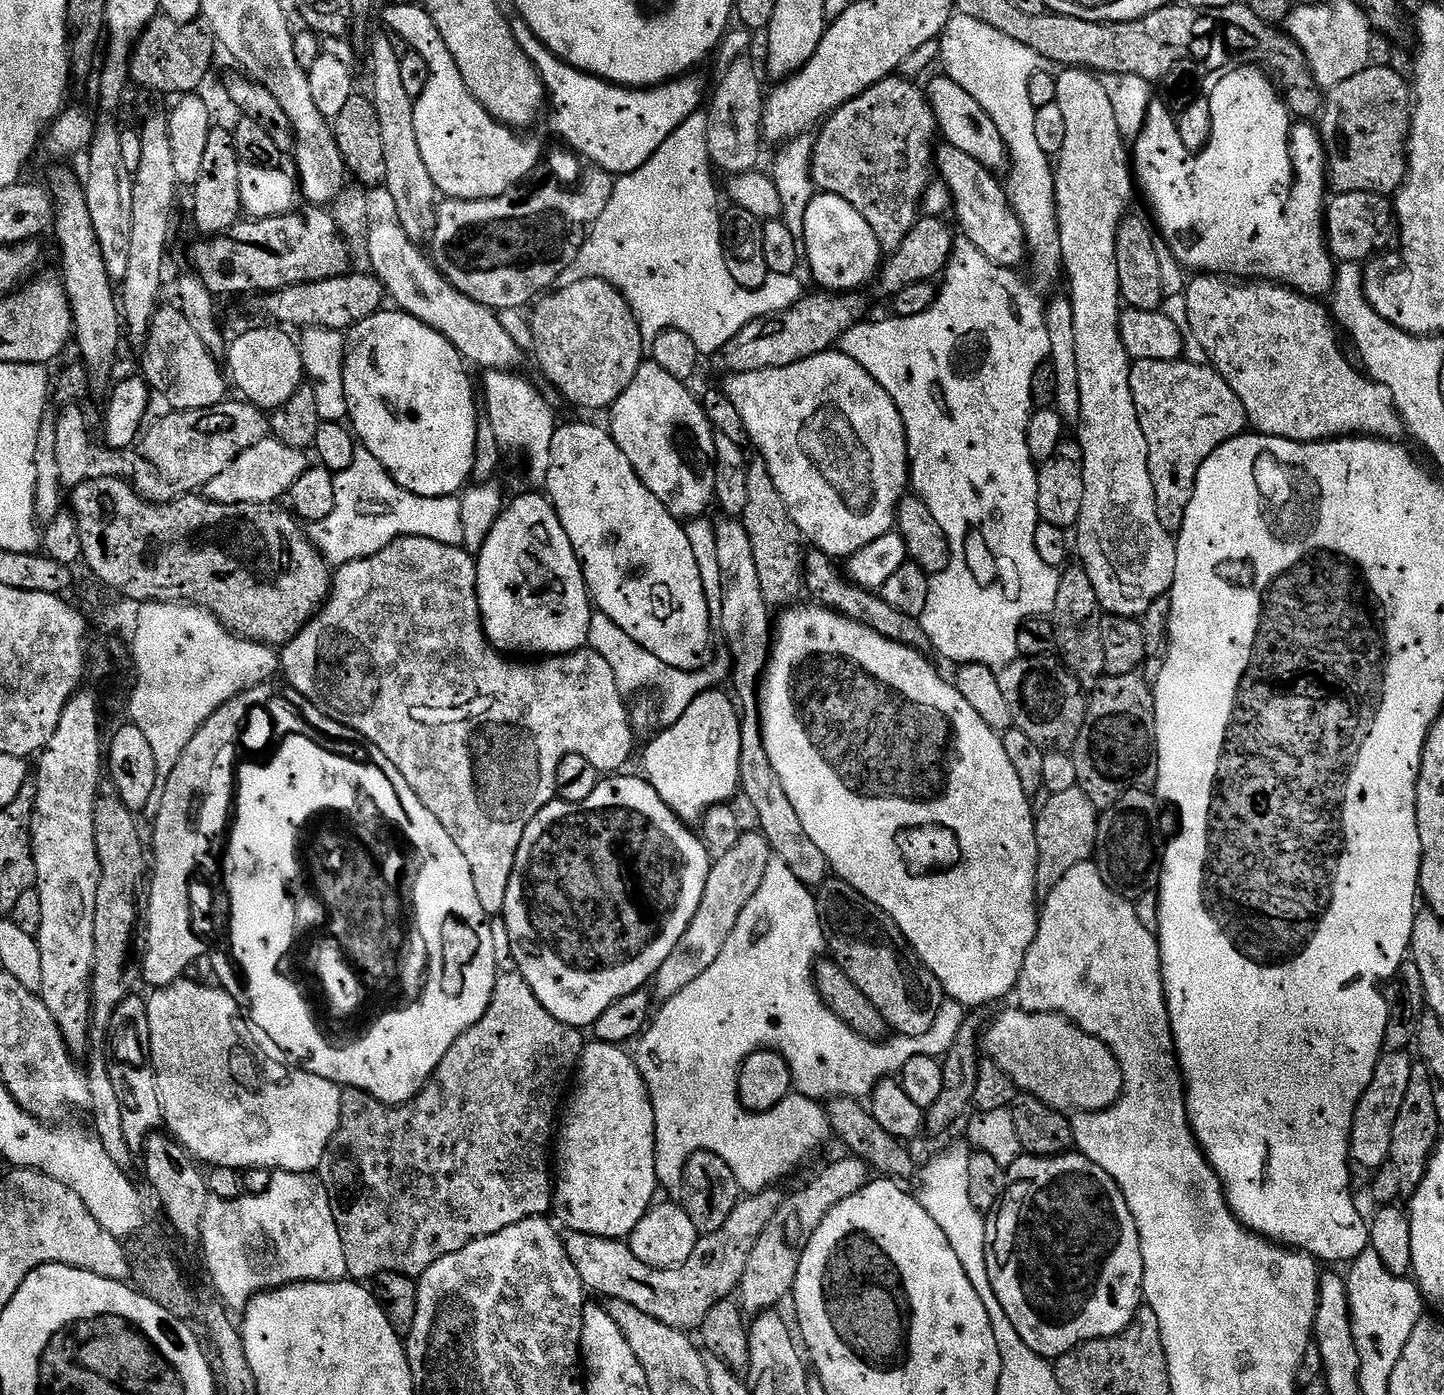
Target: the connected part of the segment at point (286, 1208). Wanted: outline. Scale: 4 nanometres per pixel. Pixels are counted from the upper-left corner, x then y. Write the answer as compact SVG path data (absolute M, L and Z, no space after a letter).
M303 1172L271 1173L272 1181L264 1192L245 1195L245 1200L223 1200L216 1194L207 1198L203 1210L200 1240L204 1244L204 1264L216 1287L219 1299L229 1310L243 1310L260 1292L306 1282L338 1282L349 1279L342 1238L330 1210L330 1198L315 1175Z

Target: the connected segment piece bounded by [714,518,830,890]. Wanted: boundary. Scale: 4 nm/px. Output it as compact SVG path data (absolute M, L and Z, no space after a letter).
M724 518L721 519L721 524L717 523L715 525L716 531L716 541L718 542L718 567L722 569L722 618L718 621L718 632L724 635L724 640L728 643L727 655L730 657L730 684L736 687L736 692L734 691L735 699L738 701L738 708L740 711L740 733L742 734L742 754L740 755L740 783L742 785L742 796L752 803L752 812L756 815L756 820L758 823L759 831L763 832L764 837L768 840L768 847L772 849L772 855L775 859L786 862L786 866L790 866L790 871L793 872L794 878L798 878L798 882L807 884L809 888L816 890L819 889L820 885L824 883L825 880L829 879L830 876L830 865L826 854L822 854L822 850L818 850L818 846L814 846L814 842L810 842L810 834L806 834L806 829L802 826L802 822L798 822L798 814L794 810L794 805L791 804L790 798L786 798L786 790L782 790L782 782L778 779L778 773L774 771L774 766L770 766L770 757L766 755L766 746L764 745L764 739L762 738L762 726L760 725L760 698L759 691L762 683L762 677L765 668L768 666L768 657L770 655L770 635L774 630L774 620L773 617L768 617L770 615L770 609L767 602L762 598L762 586L758 583L758 570L754 567L754 549L750 547L750 534L746 534L743 523L736 518Z

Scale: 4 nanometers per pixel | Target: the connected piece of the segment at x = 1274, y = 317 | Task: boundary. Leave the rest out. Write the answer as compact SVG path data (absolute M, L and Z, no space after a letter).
M1200 274L1195 278L1197 280L1190 281L1183 293L1188 311L1187 331L1202 342L1208 364L1215 368L1230 390L1242 398L1249 425L1259 435L1281 436L1301 442L1354 435L1396 442L1401 439L1400 435L1405 435L1404 421L1396 410L1390 390L1377 384L1344 357L1336 341L1337 325L1319 299L1301 296L1283 284L1237 282L1215 274Z

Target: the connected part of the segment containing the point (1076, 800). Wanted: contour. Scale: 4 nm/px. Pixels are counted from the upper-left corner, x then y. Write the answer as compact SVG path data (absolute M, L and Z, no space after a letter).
M1080 787L1051 794L1035 813L1036 841L1038 842L1038 866L1036 867L1037 893L1047 894L1074 866L1093 859L1096 850L1096 835L1100 825L1098 809Z

